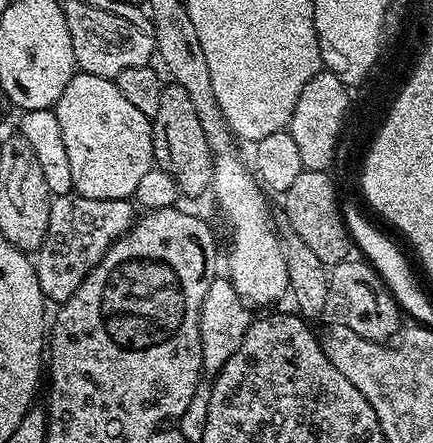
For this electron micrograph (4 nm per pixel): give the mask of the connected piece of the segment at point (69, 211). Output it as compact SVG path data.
M75 191L53 198L46 239L34 255L35 274L45 300L61 305L74 295L111 245L132 228L132 209L131 200L86 199Z

